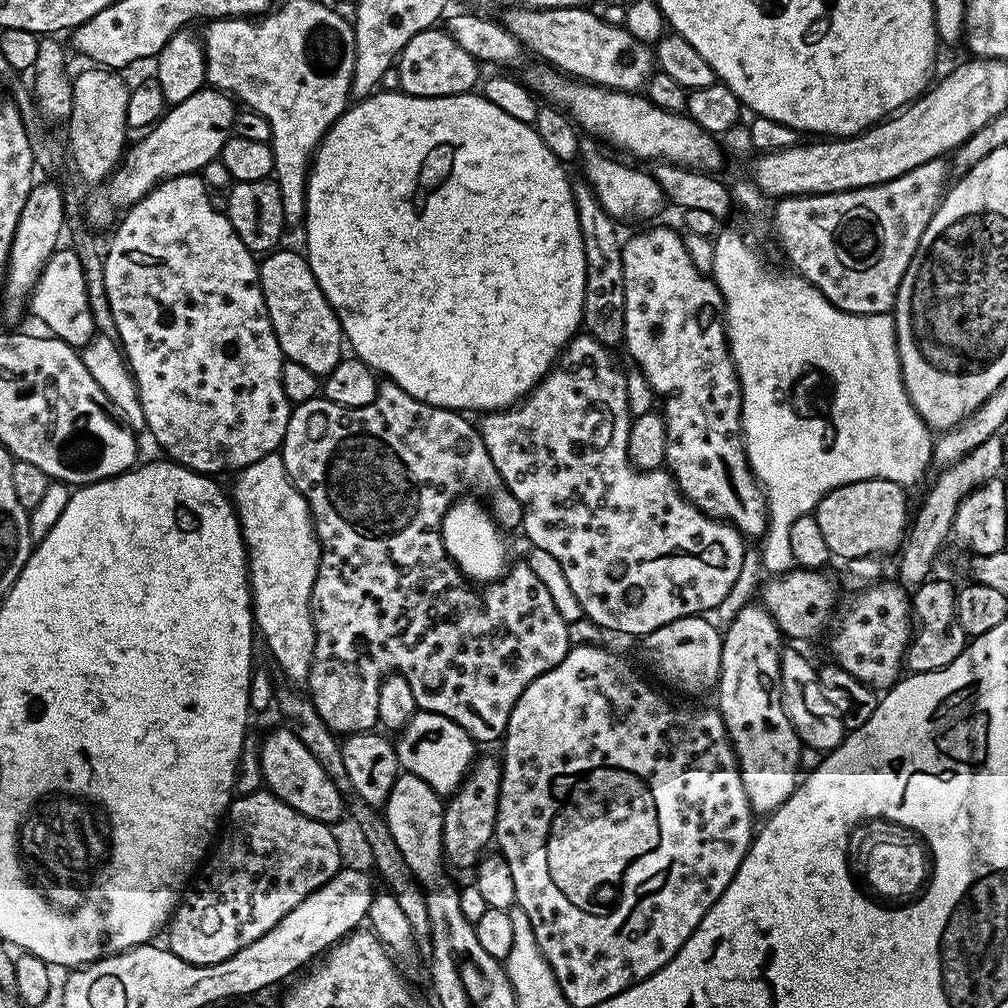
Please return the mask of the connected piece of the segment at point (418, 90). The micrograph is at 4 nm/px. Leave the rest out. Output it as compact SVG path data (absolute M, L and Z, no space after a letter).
M433 26L414 34L414 38L410 38L410 42L406 42L394 67L400 83L399 91L405 92L408 96L425 96L426 98L462 96L471 93L475 89L472 87L475 86L476 79L478 79L477 84L481 79L480 69L482 69L478 61L468 54L447 30L440 26Z

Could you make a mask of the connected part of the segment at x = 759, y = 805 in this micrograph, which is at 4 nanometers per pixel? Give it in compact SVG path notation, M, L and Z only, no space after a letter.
M749 602L744 609L738 612L738 616L723 629L720 645L722 646L722 658L720 659L720 679L718 681L718 693L720 692L720 701L718 707L720 717L724 720L724 725L728 731L728 737L732 740L732 746L736 750L736 758L740 765L740 773L742 774L742 784L746 786L746 796L750 802L753 813L771 814L777 808L781 808L787 800L790 799L793 792L796 791L798 783L798 775L796 771L800 768L800 752L802 753L802 745L796 736L794 726L790 726L790 718L786 718L786 710L782 702L782 690L780 689L780 654L782 651L782 633L780 627L774 622L774 618L764 609L763 603Z

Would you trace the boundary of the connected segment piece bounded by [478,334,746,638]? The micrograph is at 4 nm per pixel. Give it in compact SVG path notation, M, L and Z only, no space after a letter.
M577 334L564 345L555 364L548 370L548 375L528 393L522 400L517 400L511 408L498 412L485 412L479 417L478 427L480 437L504 480L504 484L518 498L524 507L522 529L528 535L528 540L540 552L549 556L551 563L566 574L566 582L570 582L570 590L574 590L574 598L582 606L584 616L592 620L605 633L625 632L628 636L643 638L654 630L674 622L678 618L686 618L697 614L711 613L719 606L721 597L724 597L732 586L742 567L745 539L740 531L723 520L714 520L698 511L676 487L672 473L667 470L641 470L633 468L628 460L628 439L634 419L633 413L628 413L628 384L611 356L609 349L599 340L587 334Z

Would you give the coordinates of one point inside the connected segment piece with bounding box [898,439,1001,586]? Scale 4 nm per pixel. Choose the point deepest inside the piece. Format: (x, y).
(933, 524)

